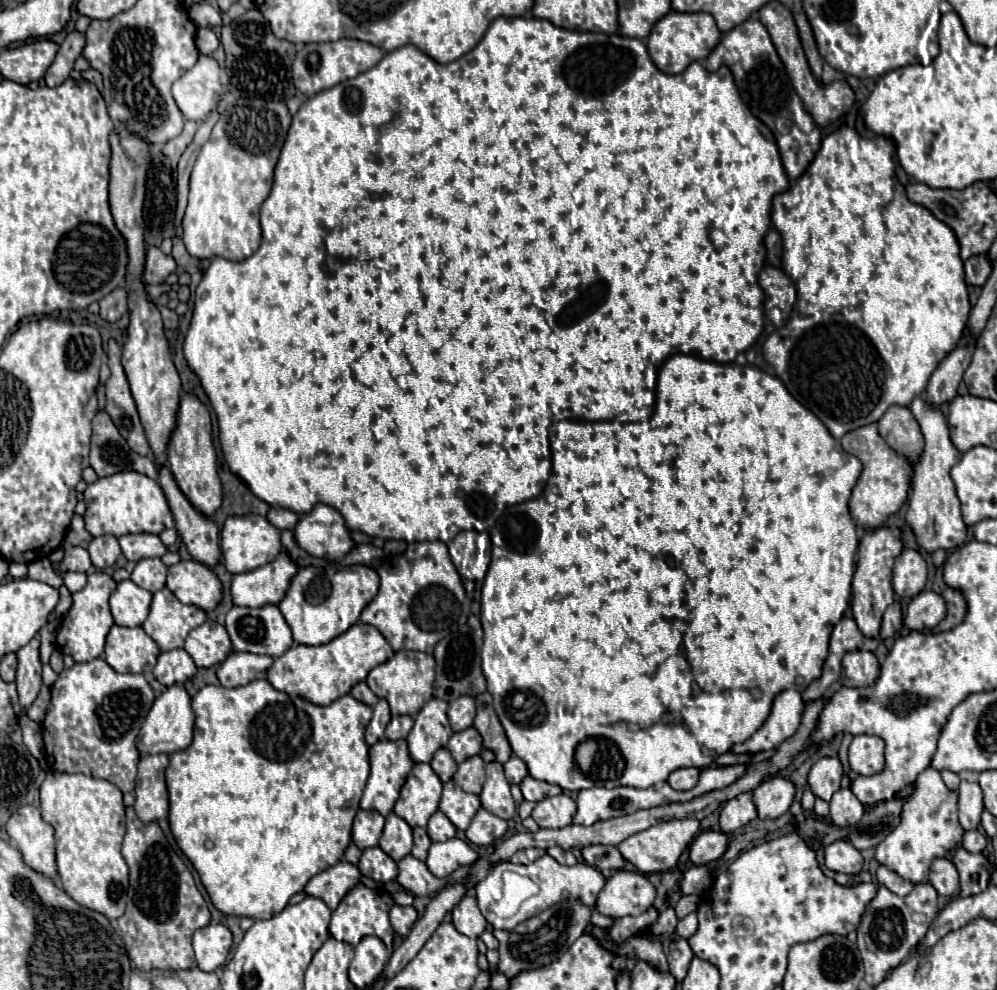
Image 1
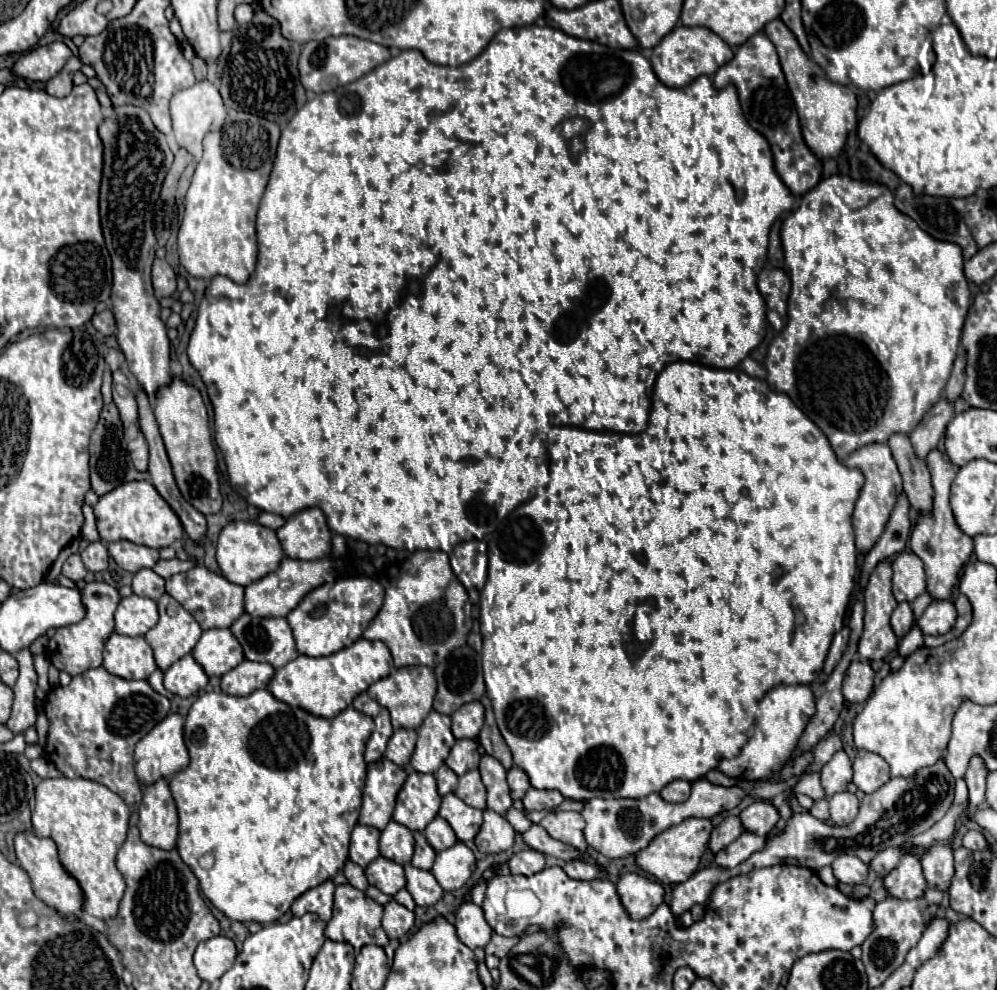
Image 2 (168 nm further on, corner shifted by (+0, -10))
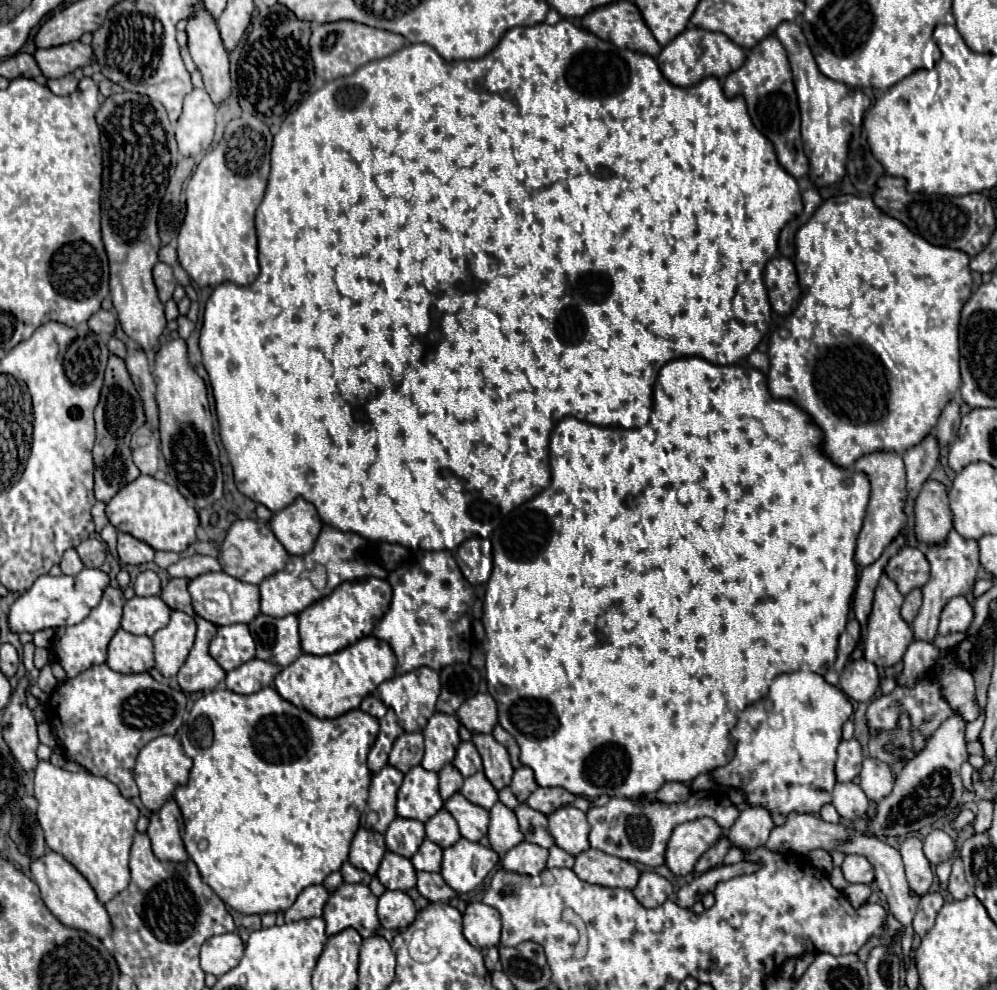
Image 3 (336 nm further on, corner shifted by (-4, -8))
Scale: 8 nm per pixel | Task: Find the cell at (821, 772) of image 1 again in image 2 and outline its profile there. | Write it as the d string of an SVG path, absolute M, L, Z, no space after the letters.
M844 750L836 752L832 760L822 768L822 786L828 796L844 792L848 782L852 782L852 762Z

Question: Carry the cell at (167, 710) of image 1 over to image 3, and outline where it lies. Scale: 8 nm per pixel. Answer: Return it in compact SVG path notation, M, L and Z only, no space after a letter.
M158 736L140 750L140 754L136 758L136 768L138 770L134 770L134 772L138 776L138 788L140 788L142 804L154 812L174 794L176 786L186 784L188 772L192 768L192 760L184 754L182 744L176 736Z

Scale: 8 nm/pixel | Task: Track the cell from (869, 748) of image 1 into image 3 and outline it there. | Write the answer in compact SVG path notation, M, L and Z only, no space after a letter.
M870 756L864 758L862 772L860 772L860 788L866 792L870 800L878 802L884 796L888 796L888 792L892 790L892 782L894 782L894 776L888 764Z

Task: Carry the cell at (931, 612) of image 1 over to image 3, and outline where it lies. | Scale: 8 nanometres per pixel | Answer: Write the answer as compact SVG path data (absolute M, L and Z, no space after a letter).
M964 596L952 598L942 614L940 614L940 624L938 624L938 634L952 634L952 632L966 632L968 626L972 624L974 612L970 602Z

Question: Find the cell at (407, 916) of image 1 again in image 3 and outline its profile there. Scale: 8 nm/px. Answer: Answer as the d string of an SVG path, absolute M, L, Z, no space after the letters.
M386 890L378 900L378 918L386 930L404 930L416 918L414 902L406 892Z

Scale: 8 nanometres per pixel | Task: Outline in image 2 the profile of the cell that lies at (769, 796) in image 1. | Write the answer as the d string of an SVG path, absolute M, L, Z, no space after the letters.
M756 800L754 804L750 804L740 812L740 822L746 832L766 836L768 832L774 830L778 822L778 810L770 802Z

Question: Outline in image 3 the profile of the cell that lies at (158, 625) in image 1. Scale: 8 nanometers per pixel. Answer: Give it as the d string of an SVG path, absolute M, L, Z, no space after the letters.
M172 610L170 612L170 622L160 628L154 636L152 642L156 642L154 656L156 656L156 670L172 678L176 676L178 668L184 664L196 636L196 618L182 610Z

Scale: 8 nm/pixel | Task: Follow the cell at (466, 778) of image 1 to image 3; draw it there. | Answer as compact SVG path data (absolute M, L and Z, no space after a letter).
M476 772L476 774L468 776L464 780L464 786L462 786L460 794L464 798L468 798L472 804L478 804L486 810L490 810L494 806L494 802L498 800L498 792L490 784L490 780L484 776L484 772Z

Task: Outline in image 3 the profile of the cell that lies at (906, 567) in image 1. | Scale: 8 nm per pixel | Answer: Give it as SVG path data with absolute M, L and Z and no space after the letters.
M904 546L896 556L890 558L886 574L898 584L898 590L906 596L914 588L922 588L928 582L930 564L918 548Z

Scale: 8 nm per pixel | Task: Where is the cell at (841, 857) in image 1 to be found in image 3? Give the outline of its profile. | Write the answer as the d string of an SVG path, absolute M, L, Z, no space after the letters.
M848 854L848 856L844 858L842 872L844 872L844 878L846 878L848 882L870 884L870 882L874 880L874 868L872 868L872 864L870 864L864 856Z

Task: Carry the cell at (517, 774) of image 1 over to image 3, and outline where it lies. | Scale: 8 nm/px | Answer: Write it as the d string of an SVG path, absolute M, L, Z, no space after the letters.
M520 766L520 768L514 772L514 778L512 778L510 788L512 788L514 796L524 802L524 800L538 788L538 784L536 784L536 780L534 780L534 772L532 772L528 766Z

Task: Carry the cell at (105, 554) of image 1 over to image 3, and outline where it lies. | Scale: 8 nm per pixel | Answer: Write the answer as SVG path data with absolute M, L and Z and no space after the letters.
M88 538L76 548L86 568L100 568L106 560L106 544L98 538Z

